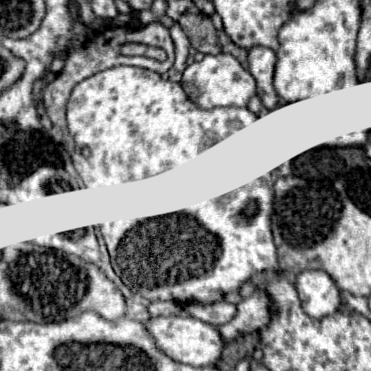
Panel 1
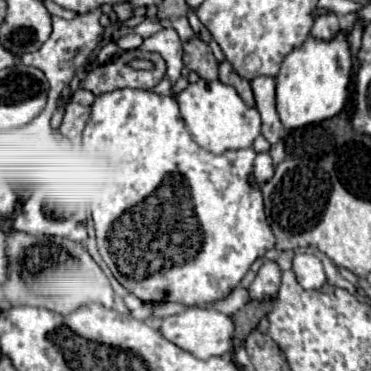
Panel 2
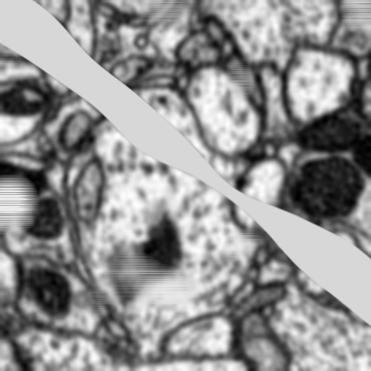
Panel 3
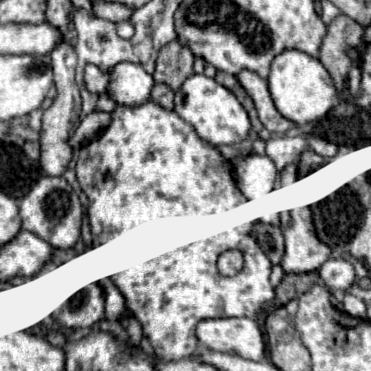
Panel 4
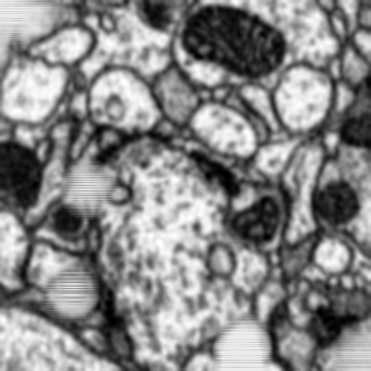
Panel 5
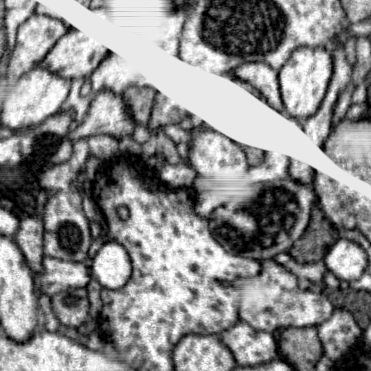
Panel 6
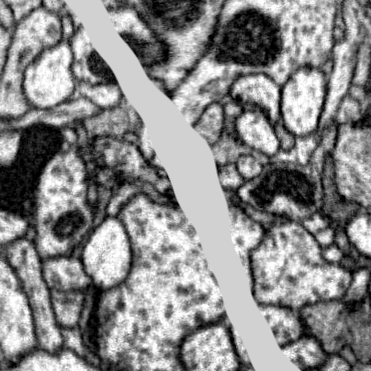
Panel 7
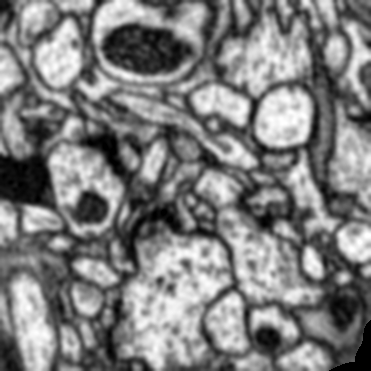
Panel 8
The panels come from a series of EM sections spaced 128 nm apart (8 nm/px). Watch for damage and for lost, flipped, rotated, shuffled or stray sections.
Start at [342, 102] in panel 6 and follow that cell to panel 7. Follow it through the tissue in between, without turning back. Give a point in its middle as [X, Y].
[294, 191]

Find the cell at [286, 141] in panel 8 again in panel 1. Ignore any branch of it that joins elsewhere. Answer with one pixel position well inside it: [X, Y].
[317, 58]

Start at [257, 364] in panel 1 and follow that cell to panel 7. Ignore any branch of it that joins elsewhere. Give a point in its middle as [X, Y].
[336, 325]

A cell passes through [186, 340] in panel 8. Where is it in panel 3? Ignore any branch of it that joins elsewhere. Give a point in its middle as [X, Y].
[167, 261]

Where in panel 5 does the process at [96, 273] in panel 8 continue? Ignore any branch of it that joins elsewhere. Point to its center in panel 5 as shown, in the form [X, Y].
[46, 263]

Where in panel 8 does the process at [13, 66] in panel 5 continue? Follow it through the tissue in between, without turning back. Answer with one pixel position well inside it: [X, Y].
[59, 58]

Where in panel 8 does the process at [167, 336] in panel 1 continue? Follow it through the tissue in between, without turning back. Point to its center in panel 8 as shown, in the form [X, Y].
[271, 328]

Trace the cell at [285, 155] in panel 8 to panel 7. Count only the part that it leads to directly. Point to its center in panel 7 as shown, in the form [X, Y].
[286, 140]

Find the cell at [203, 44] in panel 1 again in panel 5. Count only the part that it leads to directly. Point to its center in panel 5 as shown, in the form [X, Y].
[178, 100]

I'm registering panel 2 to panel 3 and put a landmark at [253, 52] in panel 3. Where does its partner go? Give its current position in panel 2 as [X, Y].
[242, 75]

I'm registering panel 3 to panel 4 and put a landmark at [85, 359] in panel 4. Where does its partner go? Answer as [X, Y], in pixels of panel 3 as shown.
[73, 368]

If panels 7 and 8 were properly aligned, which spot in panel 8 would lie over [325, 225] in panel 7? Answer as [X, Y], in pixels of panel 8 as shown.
[305, 237]

